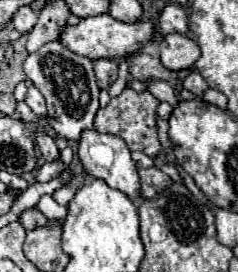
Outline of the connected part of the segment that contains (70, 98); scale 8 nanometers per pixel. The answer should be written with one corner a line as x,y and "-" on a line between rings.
54,40
40,46
38,52
26,56
24,72
46,98
48,120
60,136
68,140
78,140
82,130
92,128
94,116
98,112
98,86
90,58
76,54
68,50
60,40

